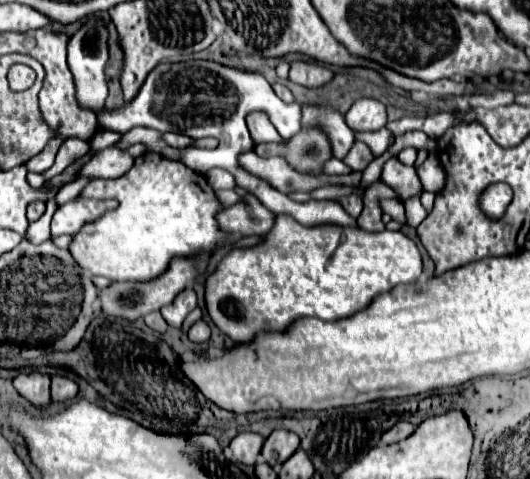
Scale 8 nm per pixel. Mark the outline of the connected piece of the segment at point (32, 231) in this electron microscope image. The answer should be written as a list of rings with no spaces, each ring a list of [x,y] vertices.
[[[52,198],[46,204],[46,212],[42,214],[42,218],[32,222],[26,230],[26,240],[30,240],[30,244],[42,244],[50,238],[50,220],[52,220],[54,210],[56,210],[56,206],[54,206],[54,198]]]

